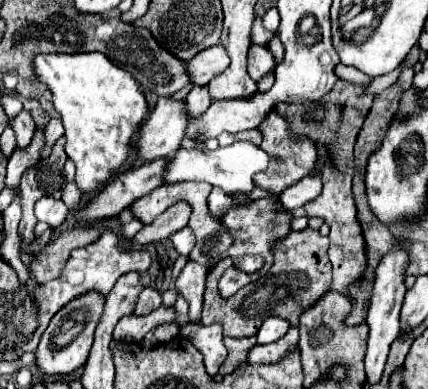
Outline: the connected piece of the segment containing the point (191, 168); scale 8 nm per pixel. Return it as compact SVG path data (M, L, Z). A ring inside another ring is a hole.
M236 141L228 147L218 147L216 151L196 151L188 143L182 143L182 147L172 157L170 165L166 167L166 183L178 183L178 181L206 181L214 187L220 187L226 195L236 193L252 193L256 189L254 175L258 171L266 171L268 163L272 163L276 157L260 149L258 145L250 141Z

